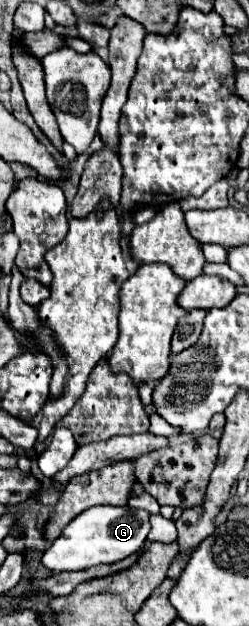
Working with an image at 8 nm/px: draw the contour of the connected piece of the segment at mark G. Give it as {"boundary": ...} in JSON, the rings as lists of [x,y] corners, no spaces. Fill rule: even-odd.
{"boundary":[[[99,505],[77,515],[63,533],[53,541],[53,545],[43,555],[43,565],[55,573],[59,571],[81,571],[99,563],[115,563],[121,561],[141,549],[151,531],[149,523],[151,513],[145,509],[131,507],[113,507]]]}

